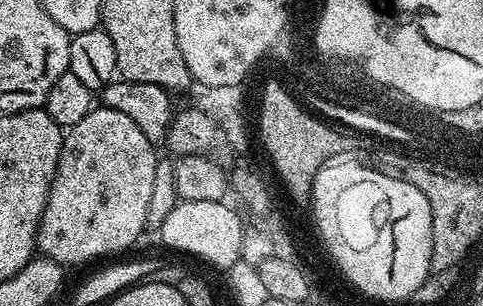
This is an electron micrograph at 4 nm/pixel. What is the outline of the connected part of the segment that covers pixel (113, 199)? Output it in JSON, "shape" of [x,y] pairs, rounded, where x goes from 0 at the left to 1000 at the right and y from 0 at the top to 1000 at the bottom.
{"shape":[[[197,350],[186,359],[182,376],[174,376],[174,389],[166,389],[166,402],[143,412],[128,451],[128,503],[120,523],[120,542],[104,601],[104,634],[79,732],[77,824],[89,840],[108,843],[130,873],[143,873],[143,866],[170,866],[176,853],[195,853],[201,840],[228,840],[234,827],[253,827],[259,814],[273,810],[284,794],[286,771],[298,755],[304,758],[306,748],[302,732],[306,663],[315,650],[315,595],[323,575],[323,533],[331,523],[329,503],[319,503],[319,487],[323,487],[321,464],[304,454],[298,428],[290,428],[290,415],[282,415],[282,402],[273,402],[273,389],[265,389],[265,376],[255,376],[251,363],[232,363],[217,350]]]}

